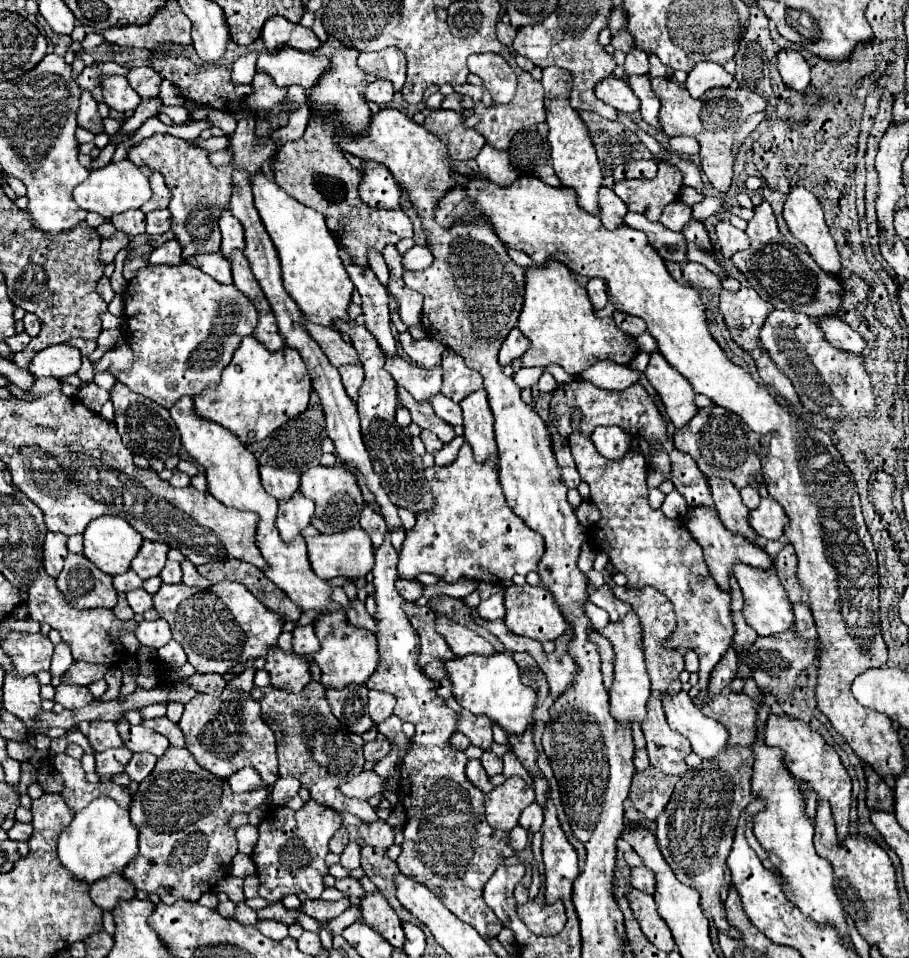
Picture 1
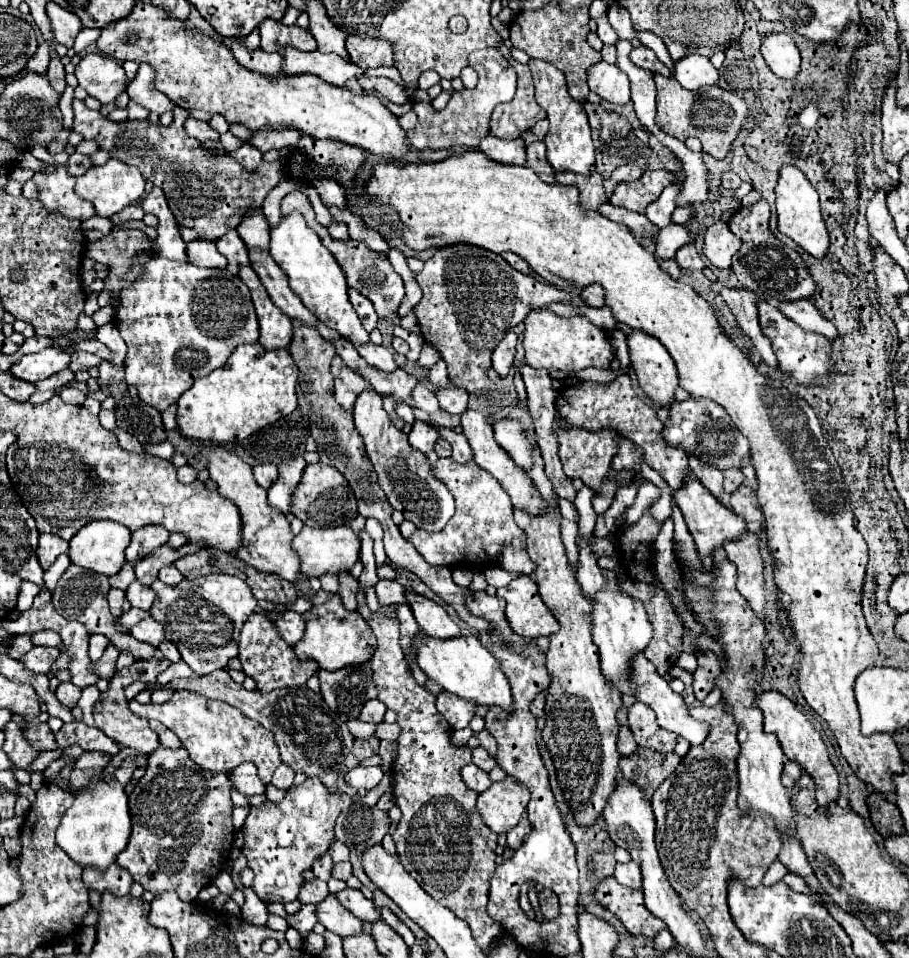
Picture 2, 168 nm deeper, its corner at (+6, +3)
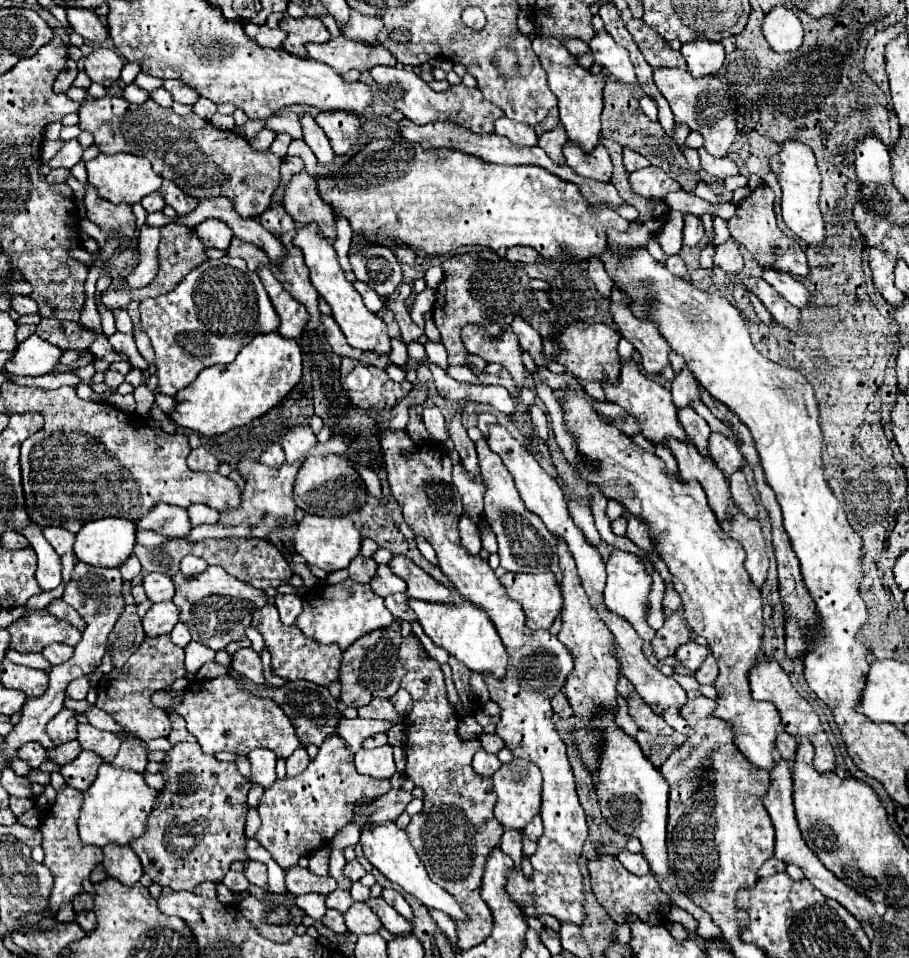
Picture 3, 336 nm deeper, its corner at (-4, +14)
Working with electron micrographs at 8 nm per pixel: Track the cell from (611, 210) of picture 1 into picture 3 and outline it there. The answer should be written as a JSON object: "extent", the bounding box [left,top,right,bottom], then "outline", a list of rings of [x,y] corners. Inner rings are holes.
{"extent":[563,140,613,182],"outline":[[[567,140],[563,146],[563,156],[567,160],[567,164],[585,178],[593,178],[599,182],[609,182],[613,166],[611,166],[611,158],[605,150],[605,146],[597,144],[591,152],[583,152],[581,146],[577,146],[577,142]]]}

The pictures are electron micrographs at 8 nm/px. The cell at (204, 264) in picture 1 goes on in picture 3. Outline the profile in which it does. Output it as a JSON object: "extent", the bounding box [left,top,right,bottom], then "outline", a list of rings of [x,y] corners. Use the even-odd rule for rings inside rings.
{"extent":[195,218,233,250],"outline":[[[209,218],[209,220],[201,222],[195,228],[195,232],[201,238],[201,242],[205,242],[205,246],[219,248],[219,250],[227,250],[229,242],[233,238],[233,230],[229,226],[225,226],[225,222],[221,222],[217,218]]]}

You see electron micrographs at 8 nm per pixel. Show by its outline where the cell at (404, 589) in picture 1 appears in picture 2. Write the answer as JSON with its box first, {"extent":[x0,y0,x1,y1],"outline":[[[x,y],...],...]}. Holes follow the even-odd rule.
{"extent":[375,579,407,605],"outline":[[[379,579],[375,593],[379,597],[379,603],[383,603],[383,605],[403,605],[403,603],[407,603],[405,587],[399,585],[397,581],[391,581],[391,579]]]}

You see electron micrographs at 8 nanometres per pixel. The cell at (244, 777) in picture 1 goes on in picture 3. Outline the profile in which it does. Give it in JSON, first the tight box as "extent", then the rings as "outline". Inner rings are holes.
{"extent":[249,750,275,788],"outline":[[[253,750],[249,756],[251,762],[251,780],[263,788],[275,782],[275,754],[271,750]]]}

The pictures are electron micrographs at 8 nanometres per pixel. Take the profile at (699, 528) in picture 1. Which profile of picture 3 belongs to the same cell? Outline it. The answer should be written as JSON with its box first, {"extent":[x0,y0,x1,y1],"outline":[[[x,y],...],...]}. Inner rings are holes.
{"extent":[667,438,733,520],"outline":[[[675,438],[667,440],[667,448],[677,460],[677,468],[681,478],[689,480],[691,476],[699,480],[707,494],[709,508],[715,512],[717,520],[729,520],[733,514],[727,512],[727,500],[731,500],[729,486],[725,482],[723,472],[715,466],[715,462],[709,456],[703,456],[691,442],[681,442]]]}

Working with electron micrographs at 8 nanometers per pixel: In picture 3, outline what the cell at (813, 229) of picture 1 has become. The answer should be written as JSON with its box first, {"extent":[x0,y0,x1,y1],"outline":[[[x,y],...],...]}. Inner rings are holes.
{"extent":[771,140,825,244],"outline":[[[785,140],[781,144],[781,152],[771,158],[771,170],[775,172],[783,190],[781,214],[785,224],[797,234],[797,238],[805,240],[807,244],[821,242],[821,238],[825,238],[825,224],[817,204],[821,192],[821,174],[815,164],[813,150],[799,140]]]}

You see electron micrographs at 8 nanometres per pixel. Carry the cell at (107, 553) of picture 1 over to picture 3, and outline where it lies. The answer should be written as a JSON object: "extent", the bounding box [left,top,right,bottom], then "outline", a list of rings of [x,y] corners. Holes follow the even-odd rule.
{"extent":[75,518,135,568],"outline":[[[99,518],[87,522],[75,540],[75,556],[101,568],[121,566],[133,552],[135,524],[125,518]]]}

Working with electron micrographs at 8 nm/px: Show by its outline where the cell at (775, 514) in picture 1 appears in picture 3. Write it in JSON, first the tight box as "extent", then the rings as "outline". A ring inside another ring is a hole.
{"extent":[729,470,757,518],"outline":[[[737,470],[737,472],[731,474],[729,486],[731,486],[731,496],[737,502],[739,510],[743,514],[747,514],[749,518],[757,518],[757,506],[755,506],[755,500],[753,500],[753,496],[749,492],[747,480],[745,480],[745,476],[743,476],[741,470]]]}

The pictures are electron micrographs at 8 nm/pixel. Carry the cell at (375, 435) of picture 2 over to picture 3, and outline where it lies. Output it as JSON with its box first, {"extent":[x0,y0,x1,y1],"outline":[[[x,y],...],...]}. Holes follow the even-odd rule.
{"extent":[381,432,587,926],"outline":[[[405,432],[397,434],[381,434],[381,448],[385,458],[385,470],[389,488],[395,500],[401,506],[403,518],[409,528],[423,536],[437,552],[439,566],[453,582],[457,592],[485,608],[489,618],[493,620],[509,656],[507,672],[503,678],[495,678],[493,674],[483,674],[483,680],[489,688],[491,700],[501,706],[501,720],[497,722],[497,734],[503,738],[505,746],[513,752],[513,756],[535,762],[543,774],[543,836],[537,842],[537,852],[531,856],[533,878],[527,880],[521,870],[513,868],[509,872],[507,892],[517,904],[525,904],[525,912],[529,916],[551,914],[561,922],[573,922],[577,926],[583,924],[583,876],[579,872],[577,860],[581,856],[581,846],[587,838],[585,812],[579,804],[575,792],[575,780],[571,772],[571,764],[567,760],[565,742],[561,740],[555,724],[551,700],[531,686],[551,686],[551,696],[555,696],[569,672],[573,670],[573,658],[565,644],[557,640],[557,636],[547,630],[531,630],[525,624],[525,614],[517,602],[505,598],[505,588],[499,578],[481,556],[469,554],[461,546],[459,538],[459,518],[463,514],[463,504],[457,494],[457,488],[451,482],[451,460],[441,444],[429,444],[429,450],[423,452],[423,446],[417,446]]]}

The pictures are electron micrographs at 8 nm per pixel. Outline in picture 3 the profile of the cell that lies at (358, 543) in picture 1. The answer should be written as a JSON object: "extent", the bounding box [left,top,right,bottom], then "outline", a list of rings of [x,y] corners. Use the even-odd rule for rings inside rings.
{"extent":[293,516,361,572],"outline":[[[305,516],[293,536],[295,552],[303,556],[307,564],[315,564],[325,572],[335,572],[347,568],[349,562],[359,554],[361,532],[355,528],[349,516],[345,518],[323,518],[323,516]]]}

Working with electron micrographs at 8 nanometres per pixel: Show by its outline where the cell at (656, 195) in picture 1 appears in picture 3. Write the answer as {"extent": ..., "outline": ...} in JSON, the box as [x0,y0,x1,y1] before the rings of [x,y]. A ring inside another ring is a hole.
{"extent":[631,166,681,198],"outline":[[[655,166],[635,170],[631,174],[631,186],[637,194],[645,198],[665,198],[669,192],[675,192],[681,188],[661,168],[655,168]]]}

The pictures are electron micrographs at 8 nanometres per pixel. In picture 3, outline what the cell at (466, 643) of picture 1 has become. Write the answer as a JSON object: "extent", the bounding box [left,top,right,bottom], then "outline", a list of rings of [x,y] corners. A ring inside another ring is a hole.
{"extent":[389,554,453,602],"outline":[[[395,554],[389,562],[389,568],[393,574],[403,578],[407,582],[407,596],[417,600],[429,600],[429,602],[453,602],[449,588],[439,584],[433,576],[429,576],[425,570],[421,570],[413,560],[407,556]]]}

